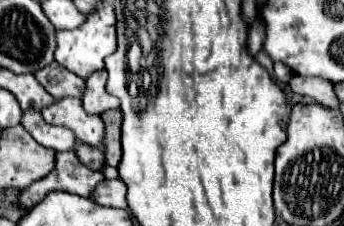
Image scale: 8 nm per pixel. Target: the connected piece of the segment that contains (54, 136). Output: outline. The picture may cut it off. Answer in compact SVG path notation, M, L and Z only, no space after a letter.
M28 109L22 113L22 127L44 147L50 147L54 151L70 151L74 149L76 135L68 131L62 125L50 125L46 123L38 111Z

